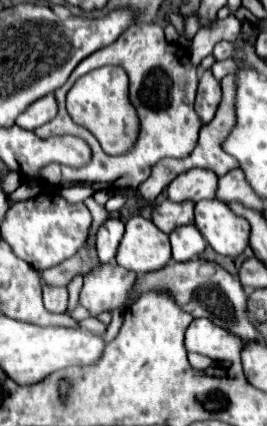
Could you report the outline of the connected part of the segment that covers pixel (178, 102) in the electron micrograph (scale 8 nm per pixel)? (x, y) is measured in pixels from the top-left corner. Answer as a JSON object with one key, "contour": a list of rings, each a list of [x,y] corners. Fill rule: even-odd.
{"contour":[[[132,24],[126,32],[120,34],[116,42],[100,48],[98,52],[84,58],[74,68],[68,84],[56,90],[56,100],[60,108],[56,118],[34,130],[38,138],[50,138],[50,136],[62,136],[62,134],[84,138],[92,148],[92,162],[78,170],[62,164],[48,164],[38,172],[38,178],[52,186],[70,186],[76,182],[88,182],[98,190],[138,188],[150,176],[150,170],[158,160],[188,156],[188,152],[192,152],[192,148],[196,146],[198,132],[202,128],[202,120],[194,110],[196,88],[198,88],[198,70],[190,64],[188,48],[184,48],[182,44],[166,42],[164,30],[158,24]],[[106,65],[122,66],[126,70],[130,78],[130,100],[136,106],[140,116],[138,142],[128,154],[122,154],[122,156],[104,154],[100,150],[100,143],[94,135],[92,136],[92,132],[72,122],[72,118],[66,112],[66,92],[72,88],[72,84],[80,76]]]}

